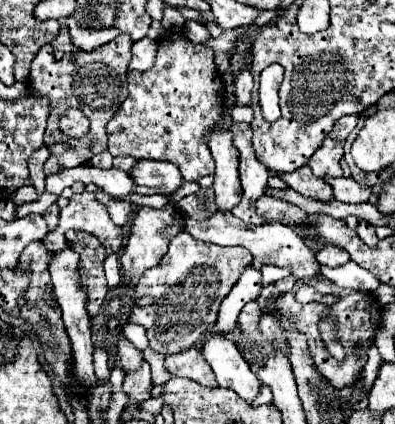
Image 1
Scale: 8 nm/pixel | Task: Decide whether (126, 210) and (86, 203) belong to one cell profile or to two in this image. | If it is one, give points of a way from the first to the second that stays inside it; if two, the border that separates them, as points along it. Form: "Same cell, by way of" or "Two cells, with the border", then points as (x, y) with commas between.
Two cells, with the border (95, 194), (97, 200), (106, 206), (111, 220), (115, 224), (125, 227)

